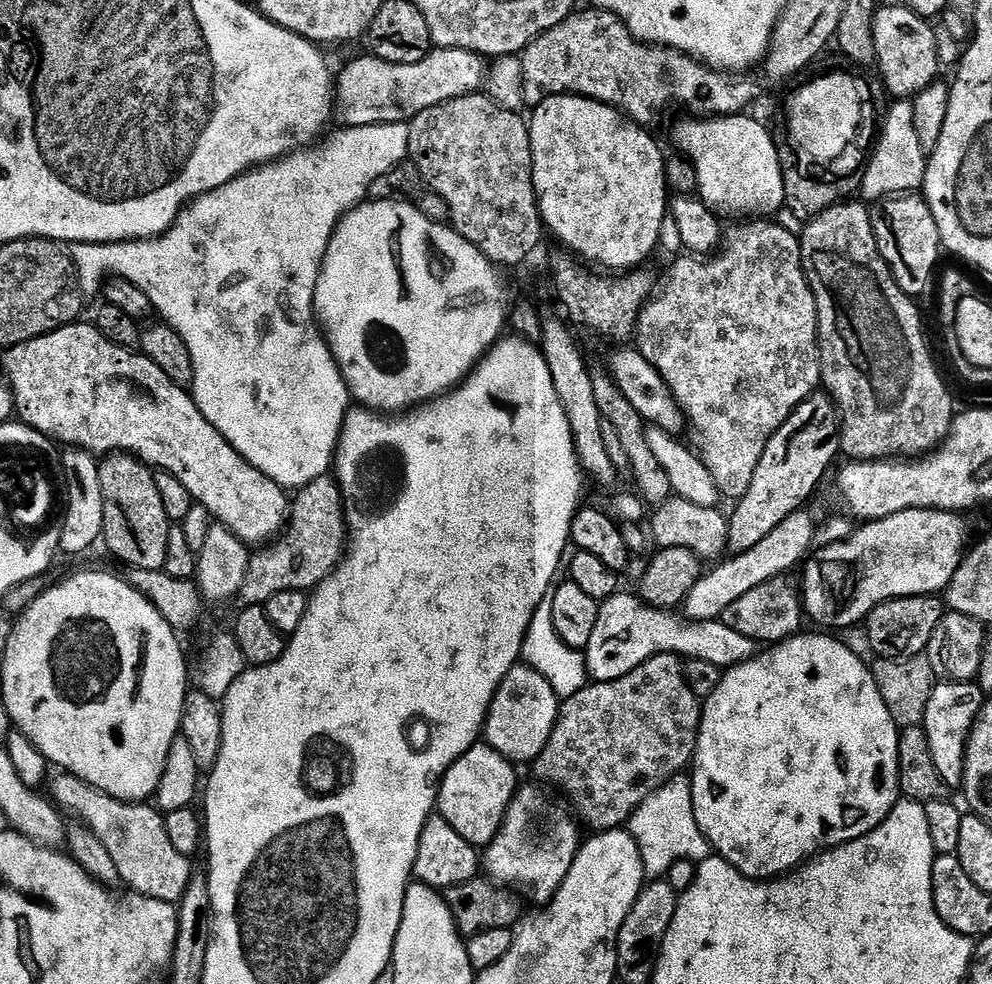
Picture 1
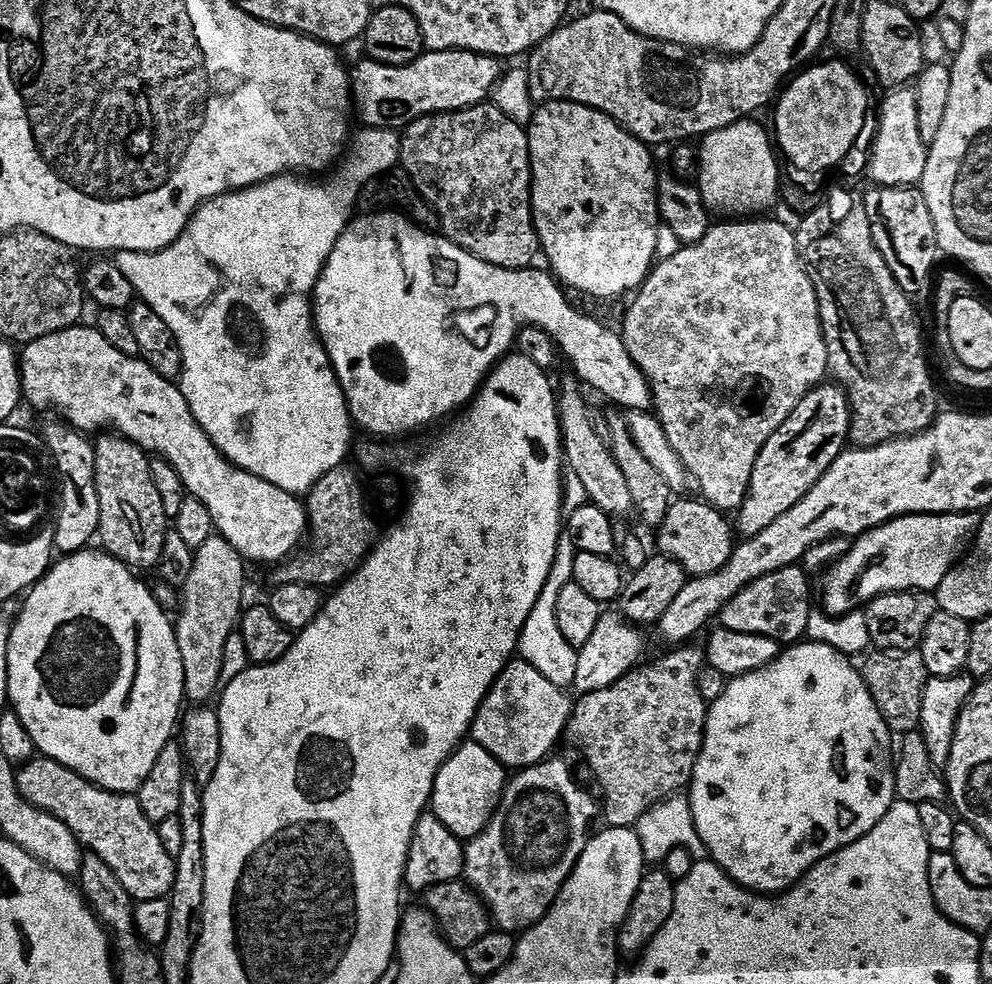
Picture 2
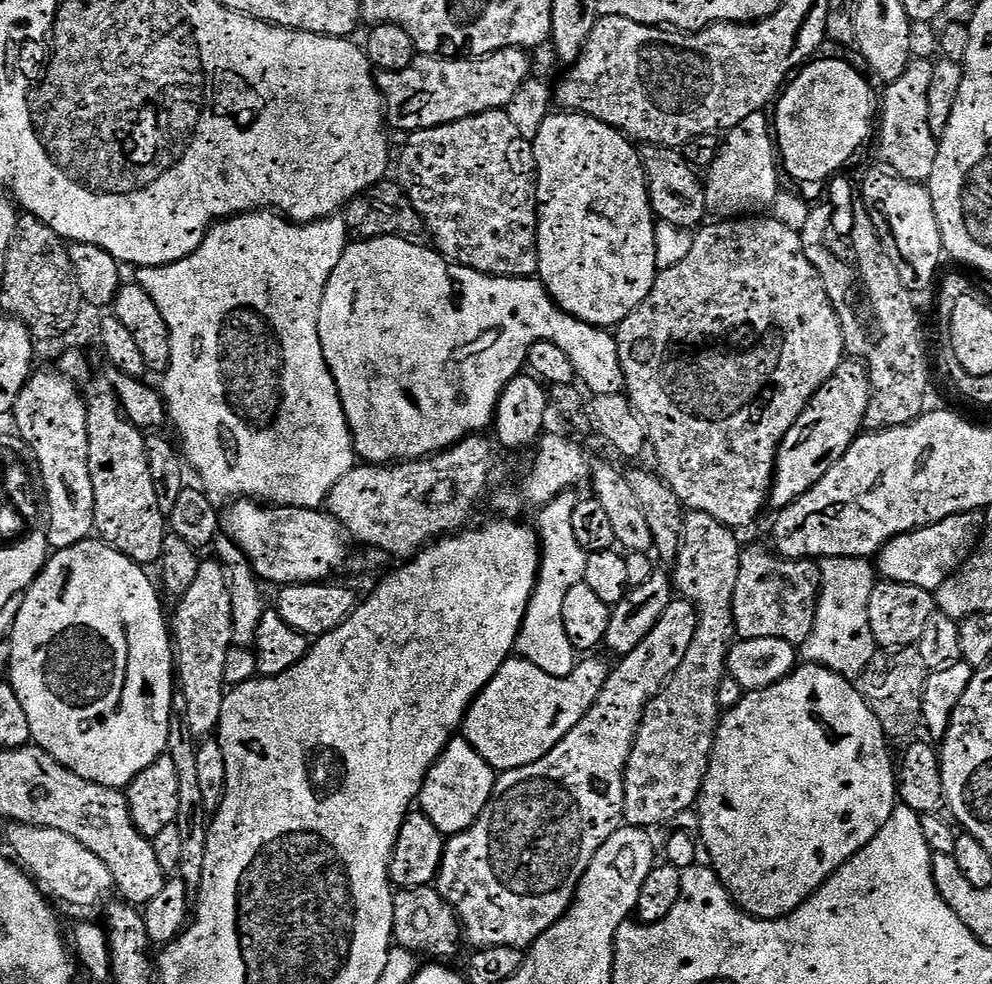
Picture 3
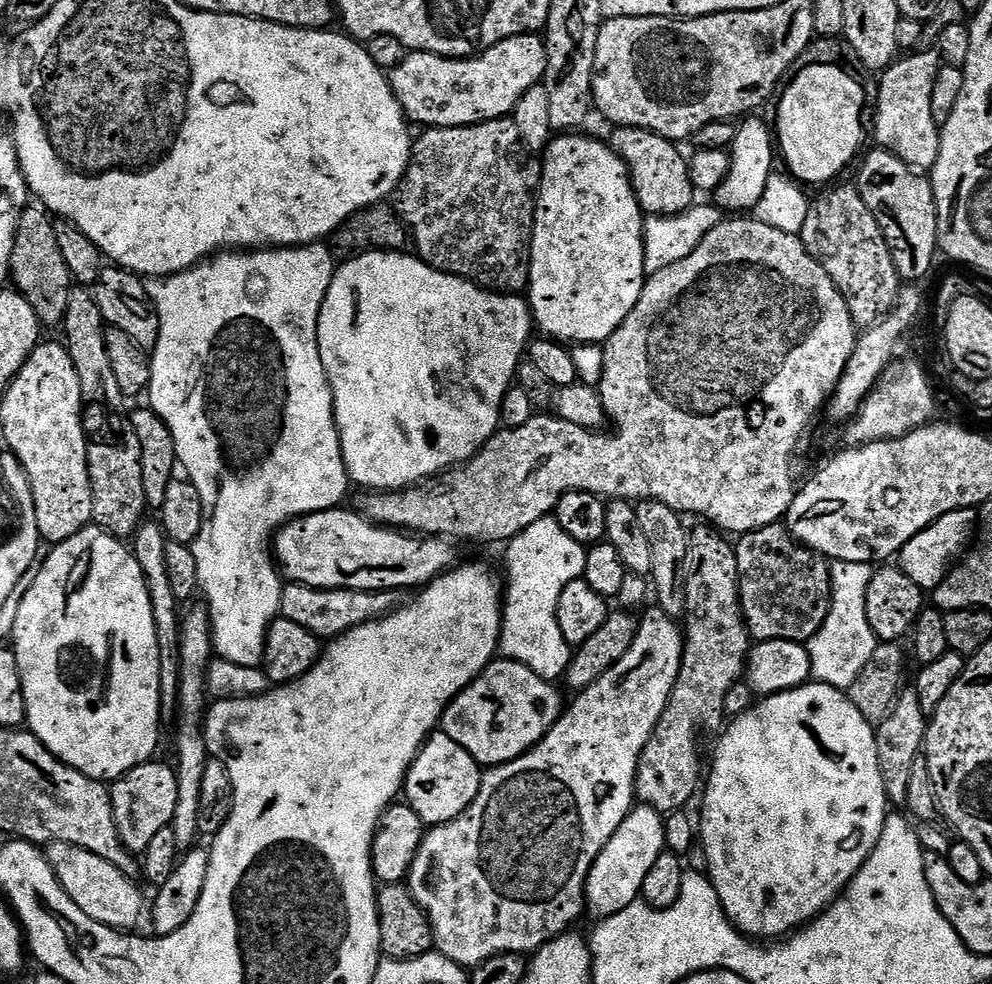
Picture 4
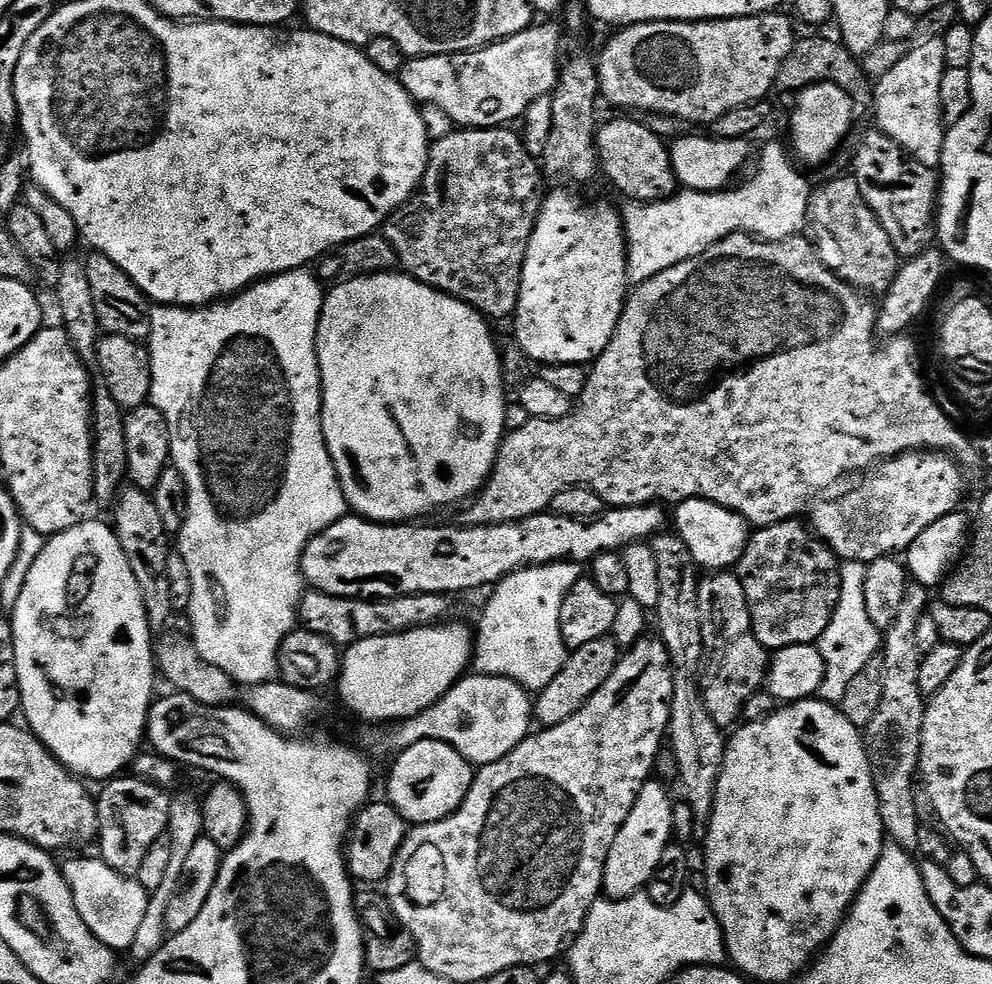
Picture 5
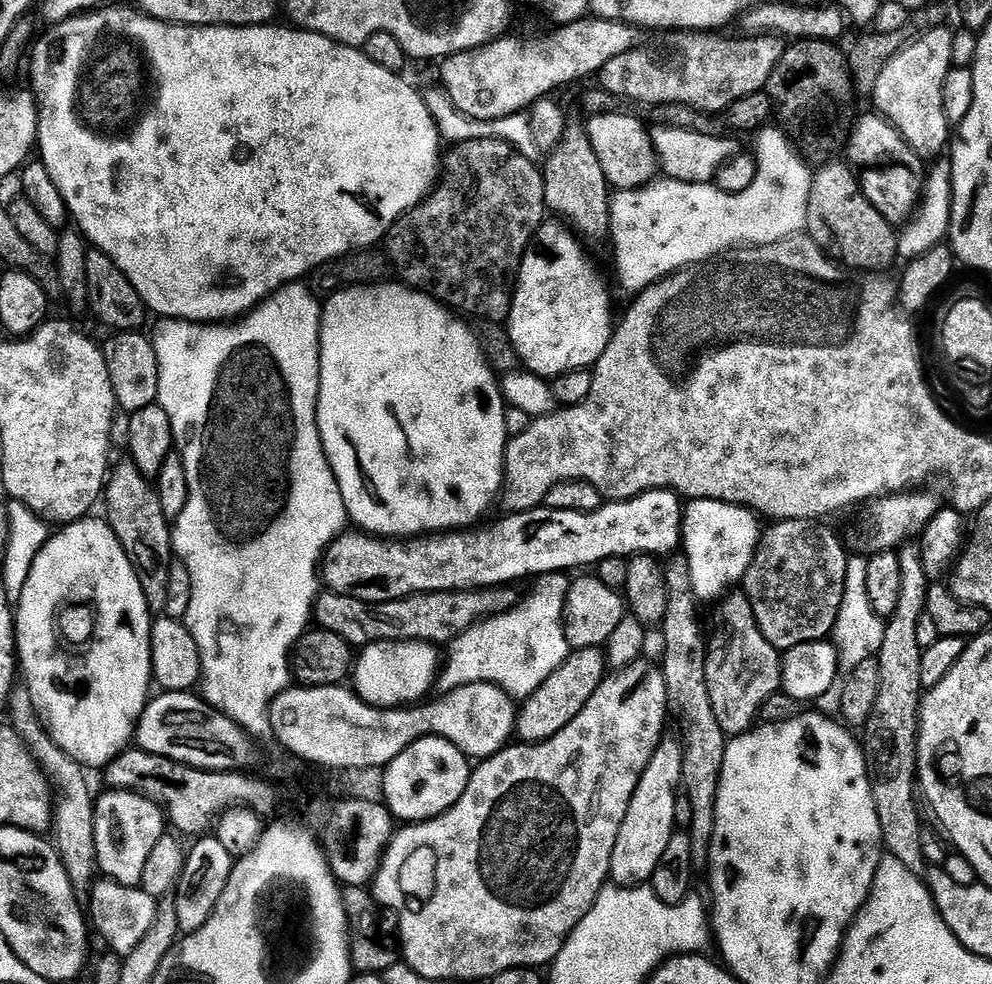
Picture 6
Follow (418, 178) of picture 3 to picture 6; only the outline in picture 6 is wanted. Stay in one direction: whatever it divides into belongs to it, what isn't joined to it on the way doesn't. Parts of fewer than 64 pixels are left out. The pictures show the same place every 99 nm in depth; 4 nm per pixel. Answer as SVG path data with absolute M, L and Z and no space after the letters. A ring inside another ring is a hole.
M495 138L457 144L454 151L446 160L447 171L449 168L451 172L448 182L398 221L389 230L382 248L395 275L397 272L407 287L433 296L453 313L504 324L512 309L512 293L516 290L522 258L535 240L537 230L546 223L544 173L533 159Z

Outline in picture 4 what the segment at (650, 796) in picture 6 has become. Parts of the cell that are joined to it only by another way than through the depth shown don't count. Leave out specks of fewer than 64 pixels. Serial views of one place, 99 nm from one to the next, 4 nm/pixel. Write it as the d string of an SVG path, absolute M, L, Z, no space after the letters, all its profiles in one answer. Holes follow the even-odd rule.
M633 807L622 826L618 826L614 838L610 838L602 854L598 854L594 866L590 866L584 887L584 903L589 913L593 912L596 918L613 916L641 899L646 874L666 851L664 824L665 817L654 809Z

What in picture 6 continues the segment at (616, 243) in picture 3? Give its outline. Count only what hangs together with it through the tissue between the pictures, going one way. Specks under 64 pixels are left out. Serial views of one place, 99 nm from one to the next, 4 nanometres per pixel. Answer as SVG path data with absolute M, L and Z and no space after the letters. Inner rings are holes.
M546 222L537 230L535 240L520 263L506 327L521 365L535 376L555 378L579 368L591 369L612 337L614 316L612 320L608 290L582 247L581 241L563 223Z

